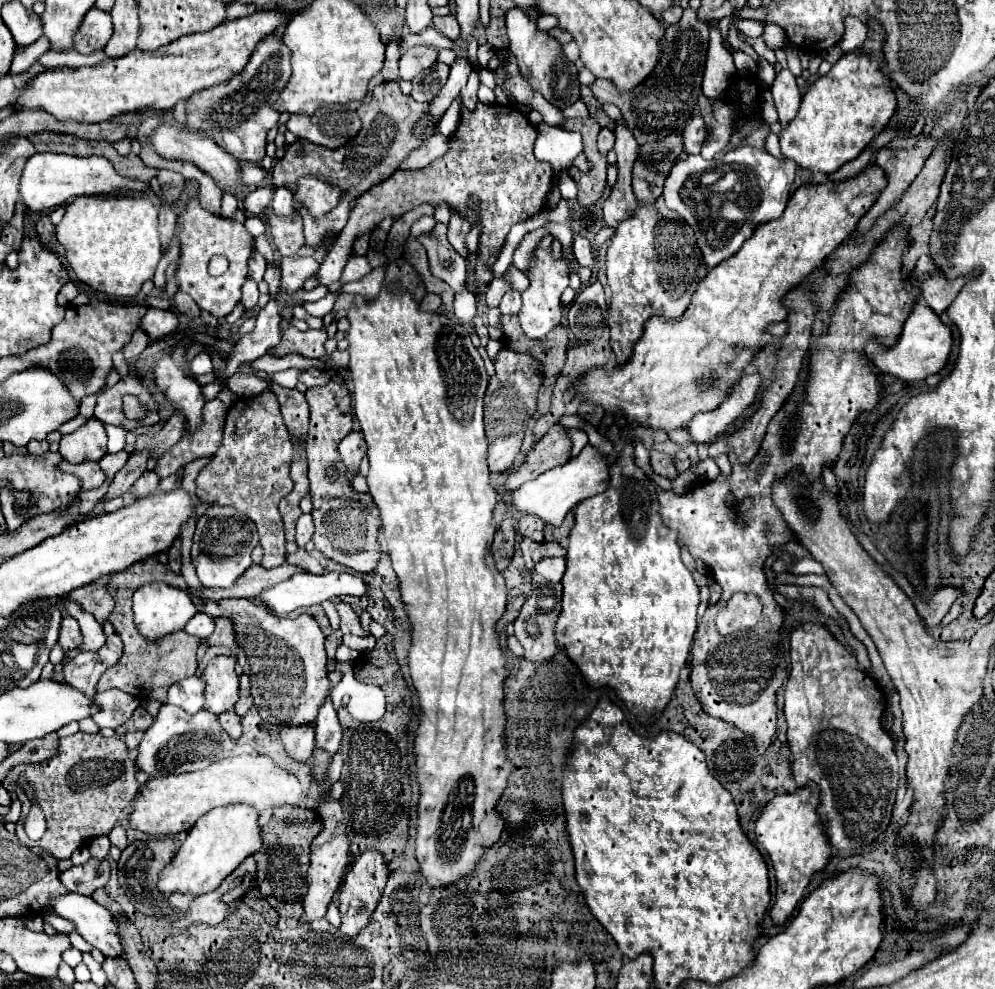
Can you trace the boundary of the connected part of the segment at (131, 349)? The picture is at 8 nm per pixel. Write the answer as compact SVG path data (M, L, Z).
M138 327L138 329L134 331L134 335L132 335L132 341L124 347L124 357L126 357L126 359L138 357L138 355L148 347L148 341L150 341L150 337L146 335L146 331L144 331L142 327Z

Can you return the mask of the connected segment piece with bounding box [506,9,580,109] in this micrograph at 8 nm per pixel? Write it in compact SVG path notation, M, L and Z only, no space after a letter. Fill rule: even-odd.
M510 9L506 13L506 19L508 19L506 27L508 27L508 37L510 37L510 51L514 53L520 75L528 81L528 85L534 91L542 93L558 109L566 109L568 105L576 103L580 99L578 69L574 67L574 63L570 63L564 57L562 45L556 39L548 37L546 31L538 31L536 23L530 21L520 9Z

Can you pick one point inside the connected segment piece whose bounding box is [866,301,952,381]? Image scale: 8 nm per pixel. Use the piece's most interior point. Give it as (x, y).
(923, 349)

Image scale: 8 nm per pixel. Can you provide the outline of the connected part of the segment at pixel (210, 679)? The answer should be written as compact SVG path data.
M218 655L208 661L202 679L208 683L206 687L206 709L220 715L224 711L232 711L238 701L238 673L236 659L228 655Z

